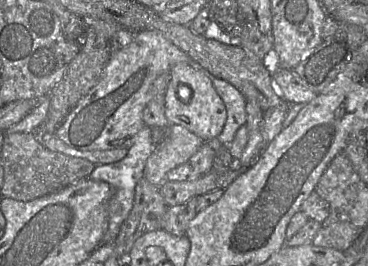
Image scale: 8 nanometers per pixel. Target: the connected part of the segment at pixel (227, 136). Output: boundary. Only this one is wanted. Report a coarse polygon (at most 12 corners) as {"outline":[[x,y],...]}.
{"outline":[[211,76],[227,119],[216,145],[230,145],[247,121],[243,94]]}

